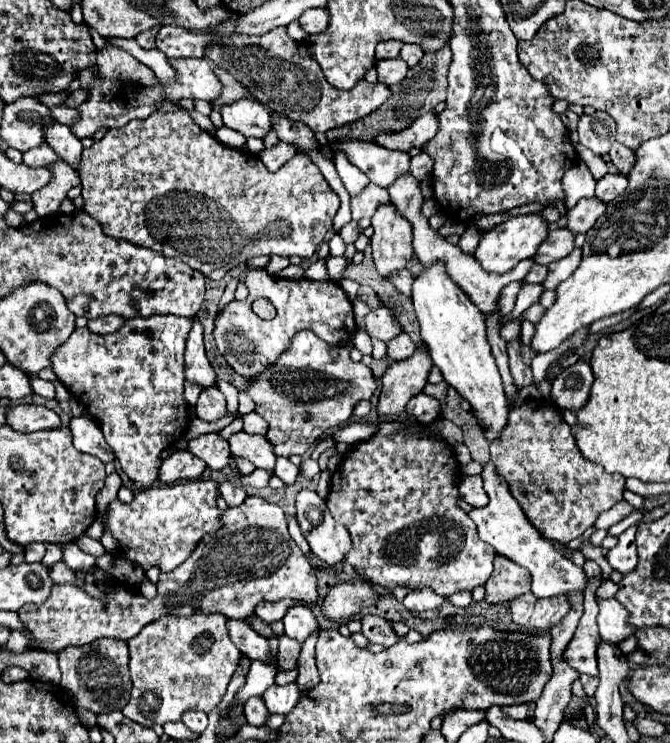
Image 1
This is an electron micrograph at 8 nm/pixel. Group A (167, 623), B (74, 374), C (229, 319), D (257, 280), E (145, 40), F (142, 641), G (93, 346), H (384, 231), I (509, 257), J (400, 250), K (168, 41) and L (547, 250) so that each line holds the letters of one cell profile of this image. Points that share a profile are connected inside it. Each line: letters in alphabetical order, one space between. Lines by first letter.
A F
B G
C D
E
H J
I
K
L

